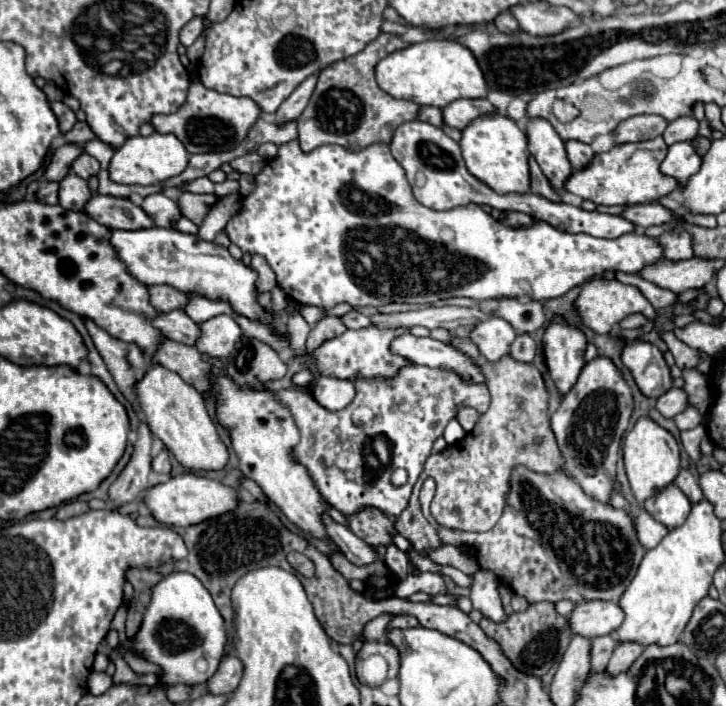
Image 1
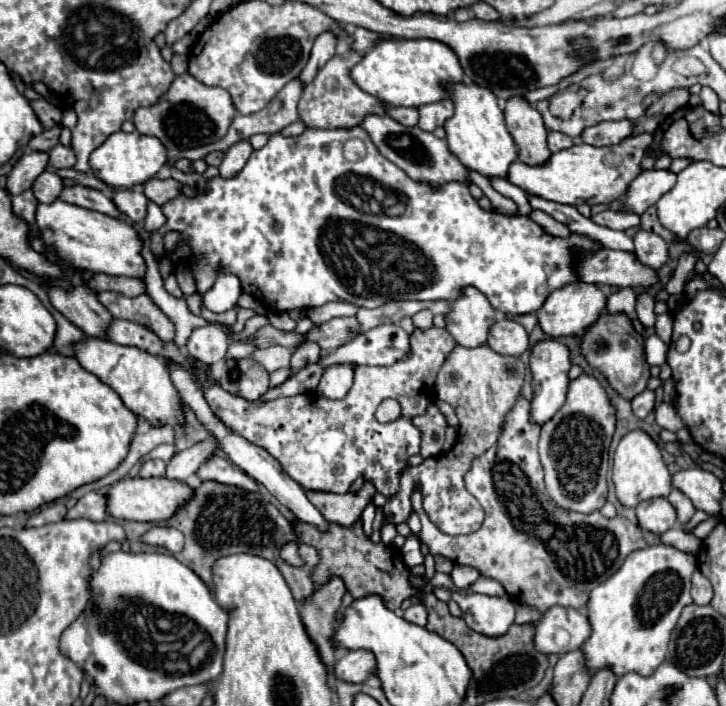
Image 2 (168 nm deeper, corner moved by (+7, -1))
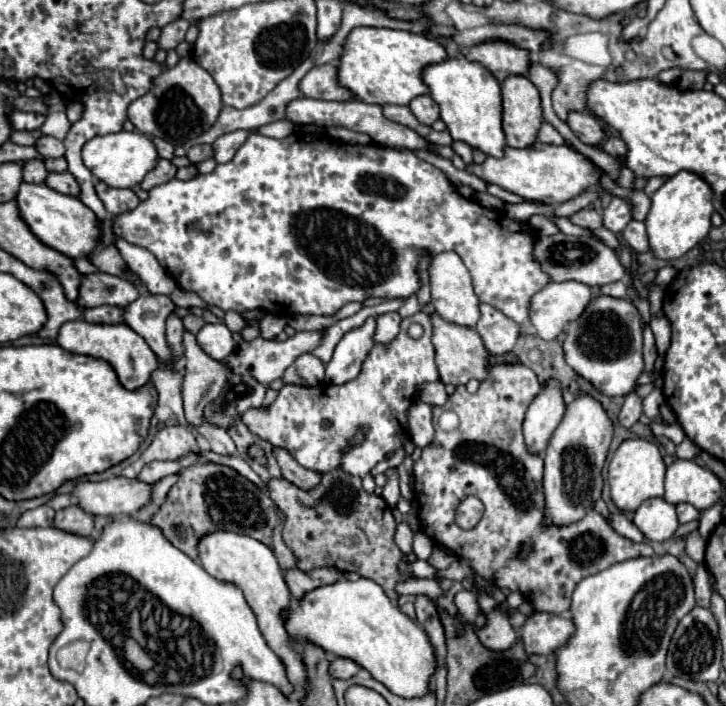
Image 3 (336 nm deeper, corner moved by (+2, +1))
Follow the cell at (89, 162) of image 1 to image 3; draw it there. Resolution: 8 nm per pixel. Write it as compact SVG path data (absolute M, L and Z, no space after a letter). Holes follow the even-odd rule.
M42 135L36 139L36 151L44 157L44 159L50 159L50 157L62 157L64 155L64 143L56 137L50 137L50 135Z

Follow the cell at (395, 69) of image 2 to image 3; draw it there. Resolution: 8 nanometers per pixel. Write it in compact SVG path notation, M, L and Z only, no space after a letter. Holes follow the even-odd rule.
M354 27L344 43L338 63L338 83L364 103L396 103L408 105L414 97L426 95L428 87L422 81L424 65L444 61L446 49L422 33L396 31L382 27Z

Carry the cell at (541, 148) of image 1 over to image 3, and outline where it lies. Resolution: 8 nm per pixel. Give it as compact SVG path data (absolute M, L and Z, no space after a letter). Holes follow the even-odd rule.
M528 77L502 81L502 129L508 147L524 149L536 141L542 125L540 95Z

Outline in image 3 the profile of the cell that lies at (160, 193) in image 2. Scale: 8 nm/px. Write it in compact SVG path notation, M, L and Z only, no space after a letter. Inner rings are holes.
M158 159L156 167L146 173L146 177L144 177L144 181L140 183L140 187L148 191L148 189L152 189L152 187L156 187L156 185L162 185L162 183L174 179L174 177L176 177L176 167L174 167L168 159Z

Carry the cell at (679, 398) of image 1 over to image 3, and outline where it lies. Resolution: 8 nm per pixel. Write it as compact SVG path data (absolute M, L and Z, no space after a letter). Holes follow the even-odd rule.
M634 391L626 395L626 401L624 401L624 405L620 409L620 415L618 415L618 421L620 421L622 427L632 427L640 419L640 415L642 415L642 405L640 403L642 403L642 399Z

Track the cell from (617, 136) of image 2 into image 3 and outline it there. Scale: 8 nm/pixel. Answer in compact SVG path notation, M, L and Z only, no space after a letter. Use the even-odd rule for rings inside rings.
M570 111L568 119L566 119L568 127L572 129L572 133L586 145L598 145L604 137L602 125L598 119L594 119L592 115L586 113L578 113L578 111Z

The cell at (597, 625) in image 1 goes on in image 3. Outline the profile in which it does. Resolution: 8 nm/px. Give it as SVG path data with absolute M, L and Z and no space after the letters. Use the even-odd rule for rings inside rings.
M534 613L530 617L526 617L526 623L520 627L518 631L518 637L522 639L522 645L524 645L524 651L528 655L548 655L548 653L554 653L558 647L562 647L574 633L574 623L572 619L568 617L558 617L558 615L552 615L552 613Z

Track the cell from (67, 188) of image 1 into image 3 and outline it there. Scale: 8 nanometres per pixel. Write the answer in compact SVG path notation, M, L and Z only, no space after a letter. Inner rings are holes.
M32 159L32 161L24 161L22 163L22 177L28 183L44 183L48 171L44 169L44 163L40 159Z

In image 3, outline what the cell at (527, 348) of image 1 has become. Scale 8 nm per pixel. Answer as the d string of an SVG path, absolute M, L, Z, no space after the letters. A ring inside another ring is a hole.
M480 303L480 321L476 323L474 329L480 335L486 351L492 355L512 351L520 335L518 325L512 319L508 319L492 305L484 305L484 303Z

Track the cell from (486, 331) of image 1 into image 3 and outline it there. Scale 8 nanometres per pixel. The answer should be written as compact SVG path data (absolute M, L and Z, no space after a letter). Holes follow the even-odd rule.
M444 251L438 253L430 259L428 265L428 275L430 275L430 295L432 295L432 305L436 309L436 313L450 321L450 323L458 323L464 327L474 327L476 321L480 319L480 311L478 311L478 297L474 293L472 287L472 277L466 269L466 265L462 263L458 253L452 251Z

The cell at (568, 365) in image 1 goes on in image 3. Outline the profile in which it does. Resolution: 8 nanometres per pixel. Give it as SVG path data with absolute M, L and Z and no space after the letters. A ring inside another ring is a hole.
M548 381L544 391L530 403L524 419L524 441L530 453L544 453L554 429L564 417L564 399L558 381Z

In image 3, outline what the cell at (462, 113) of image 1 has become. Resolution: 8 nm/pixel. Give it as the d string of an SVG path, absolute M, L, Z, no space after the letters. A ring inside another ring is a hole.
M420 95L420 97L412 99L408 107L410 107L412 115L414 115L422 125L432 125L432 123L440 117L440 107L438 107L428 95Z

